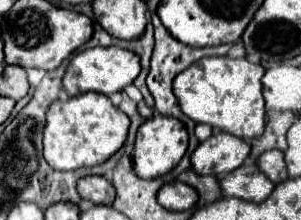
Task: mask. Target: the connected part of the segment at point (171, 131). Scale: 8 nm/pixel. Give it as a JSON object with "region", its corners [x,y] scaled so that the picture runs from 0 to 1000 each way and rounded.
{"region":[[[498,532],[465,568],[465,586],[452,605],[452,659],[439,686],[445,777],[458,805],[478,805],[478,814],[538,805],[538,795],[565,786],[605,732],[618,677],[625,677],[625,605],[591,541]]]}

